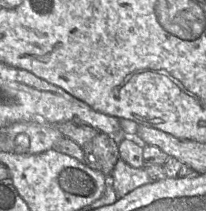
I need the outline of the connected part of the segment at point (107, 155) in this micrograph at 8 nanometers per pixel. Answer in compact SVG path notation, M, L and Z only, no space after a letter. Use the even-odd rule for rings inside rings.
M99 132L92 140L84 144L82 148L84 163L109 177L120 158L119 139Z

